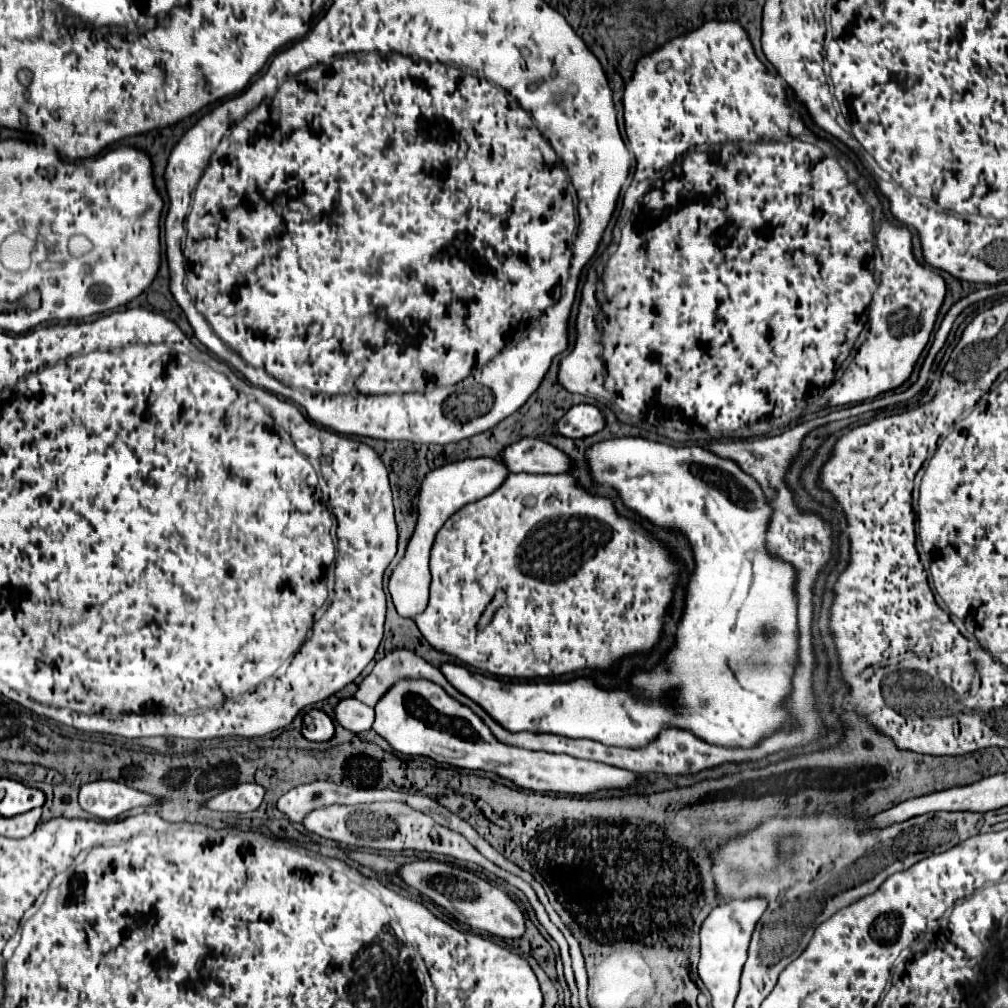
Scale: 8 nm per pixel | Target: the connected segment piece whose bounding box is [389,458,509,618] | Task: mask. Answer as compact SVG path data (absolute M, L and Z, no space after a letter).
M467 458L461 462L451 462L441 468L435 468L433 472L429 472L423 478L421 490L419 490L419 518L417 518L413 538L407 546L405 558L397 564L397 568L393 570L393 574L389 578L389 592L391 592L393 604L399 612L399 616L415 618L417 614L421 614L427 608L429 582L431 582L429 552L431 552L435 534L445 524L445 520L451 514L455 514L459 508L463 508L465 504L477 502L477 500L489 496L491 492L495 492L505 482L507 476L509 476L507 466L497 458Z

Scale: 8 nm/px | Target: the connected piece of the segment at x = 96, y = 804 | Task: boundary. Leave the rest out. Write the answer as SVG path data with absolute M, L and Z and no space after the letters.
M97 780L83 784L79 792L81 808L101 820L111 820L131 808L149 806L155 802L157 798L111 780Z

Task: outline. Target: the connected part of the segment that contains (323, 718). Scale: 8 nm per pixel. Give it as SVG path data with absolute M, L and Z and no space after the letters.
M311 710L303 718L303 736L311 742L327 742L335 736L335 724L333 718L329 718L321 710Z

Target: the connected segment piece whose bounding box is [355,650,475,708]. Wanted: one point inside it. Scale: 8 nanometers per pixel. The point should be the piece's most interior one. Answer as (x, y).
(395, 666)

